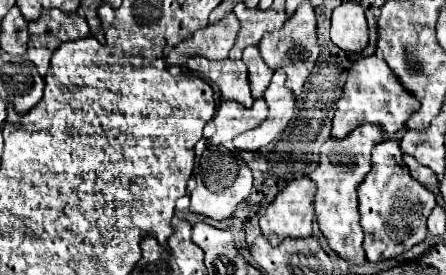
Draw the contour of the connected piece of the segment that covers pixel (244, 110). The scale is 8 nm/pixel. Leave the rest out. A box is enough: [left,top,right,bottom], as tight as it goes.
[210,97,268,145]

